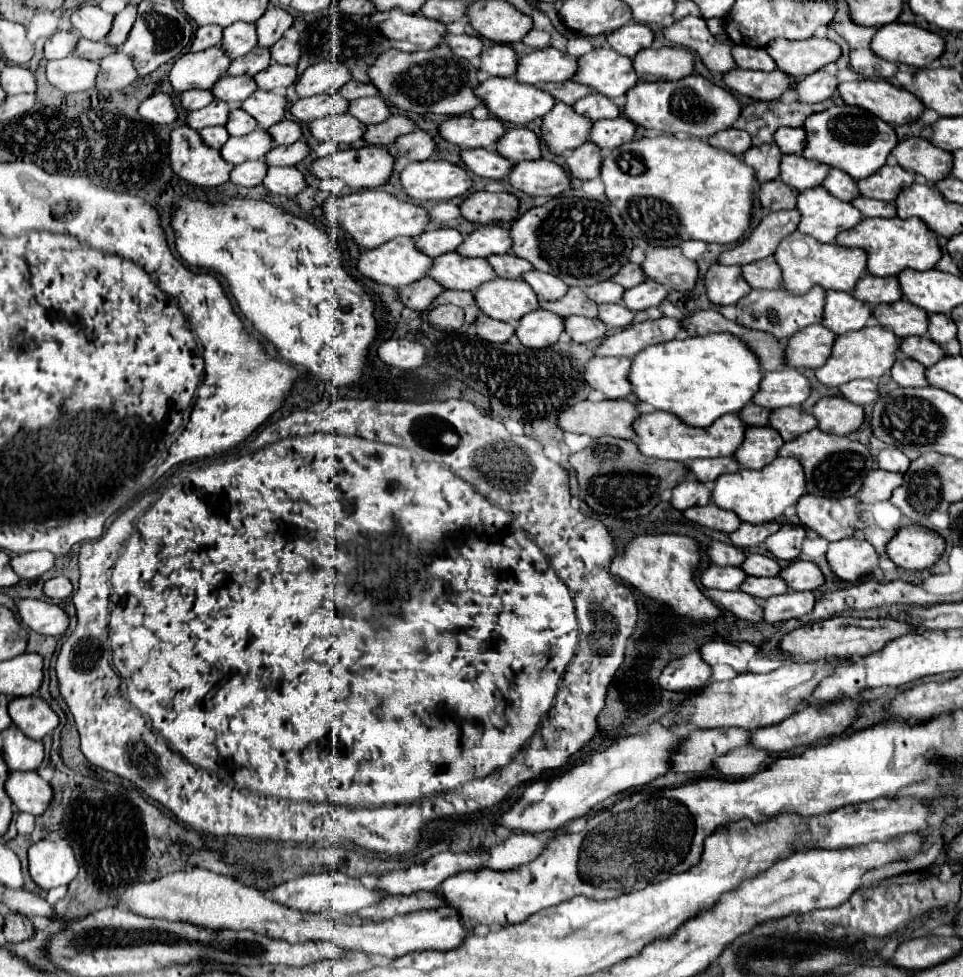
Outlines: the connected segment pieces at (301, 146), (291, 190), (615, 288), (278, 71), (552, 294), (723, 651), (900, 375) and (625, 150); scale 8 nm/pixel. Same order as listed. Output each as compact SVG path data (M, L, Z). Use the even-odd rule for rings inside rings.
M298 140L288 146L276 146L266 154L268 166L296 166L304 158L310 156L310 146L304 140Z
M268 168L262 184L274 194L296 196L306 188L306 178L296 168Z
M606 280L604 284L594 284L592 288L586 288L586 292L598 304L602 304L602 302L622 302L624 288L616 282L612 282L612 280Z
M270 64L266 70L258 72L254 76L260 90L268 92L284 92L288 86L296 84L298 80L298 68L296 66L284 66L284 64Z
M532 270L532 272L526 272L522 278L532 286L532 290L542 300L560 300L568 292L568 284L558 280L558 276L552 276L546 272Z
M708 642L700 652L710 666L728 664L742 674L746 672L746 664L758 652L758 648L750 642Z
M912 358L896 360L896 364L892 366L892 380L898 382L900 386L926 386L928 384L926 368Z
M700 138L632 140L604 156L600 176L608 200L618 208L632 236L650 246L680 246L686 240L738 242L752 224L754 200L760 190L754 168Z

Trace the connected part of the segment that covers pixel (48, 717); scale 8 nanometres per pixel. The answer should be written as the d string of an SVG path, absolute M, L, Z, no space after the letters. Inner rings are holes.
M40 696L14 698L8 706L8 712L14 720L14 726L34 740L42 740L60 724L58 714Z

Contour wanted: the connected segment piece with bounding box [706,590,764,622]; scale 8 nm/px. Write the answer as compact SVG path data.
M706 590L710 600L720 604L722 608L730 610L738 618L750 620L750 622L760 622L764 618L764 608L758 598L748 596L746 592L734 590L734 592L720 592L720 590Z

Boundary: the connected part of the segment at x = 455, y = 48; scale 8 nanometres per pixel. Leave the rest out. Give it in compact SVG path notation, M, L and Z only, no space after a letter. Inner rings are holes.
M448 34L446 40L444 40L452 52L460 58L466 58L466 60L474 60L482 54L484 50L484 44L482 44L482 38L478 36L468 36L468 34L462 34L462 36L454 36L454 34Z

